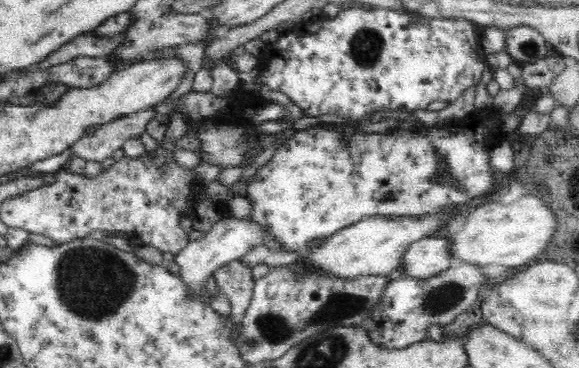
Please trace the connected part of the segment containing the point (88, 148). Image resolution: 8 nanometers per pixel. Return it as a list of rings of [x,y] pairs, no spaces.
[[[155,106],[99,125],[92,136],[81,136],[70,146],[72,156],[102,163],[105,158],[112,157],[118,148],[122,148],[124,142],[146,132],[146,126],[154,116]]]

